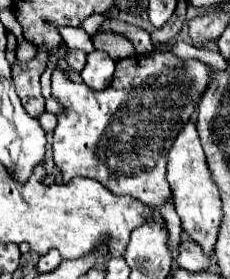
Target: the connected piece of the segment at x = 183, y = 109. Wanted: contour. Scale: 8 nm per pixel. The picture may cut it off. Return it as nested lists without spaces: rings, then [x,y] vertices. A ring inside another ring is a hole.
[[[151,51],[145,55],[131,55],[117,61],[115,79],[109,89],[93,91],[85,83],[73,83],[61,71],[53,71],[53,95],[67,107],[67,115],[57,115],[59,123],[53,133],[53,159],[63,173],[63,183],[77,177],[91,177],[105,185],[113,195],[131,195],[149,207],[159,207],[169,227],[169,247],[173,261],[177,257],[177,243],[181,233],[179,215],[171,203],[171,189],[165,181],[167,153],[181,127],[191,121],[201,93],[209,87],[211,67],[199,59],[179,59],[169,51]]]

